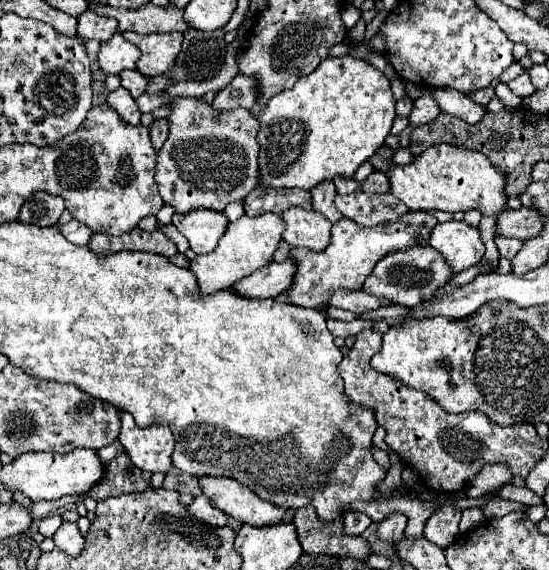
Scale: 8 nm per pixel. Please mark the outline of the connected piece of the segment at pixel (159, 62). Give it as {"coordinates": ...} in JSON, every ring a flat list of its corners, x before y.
{"coordinates":[[123,32,121,36,141,50,141,58,137,60,137,70,143,76,157,76,167,72,175,64,183,40,181,32,147,34,147,36,141,36,137,32]]}

